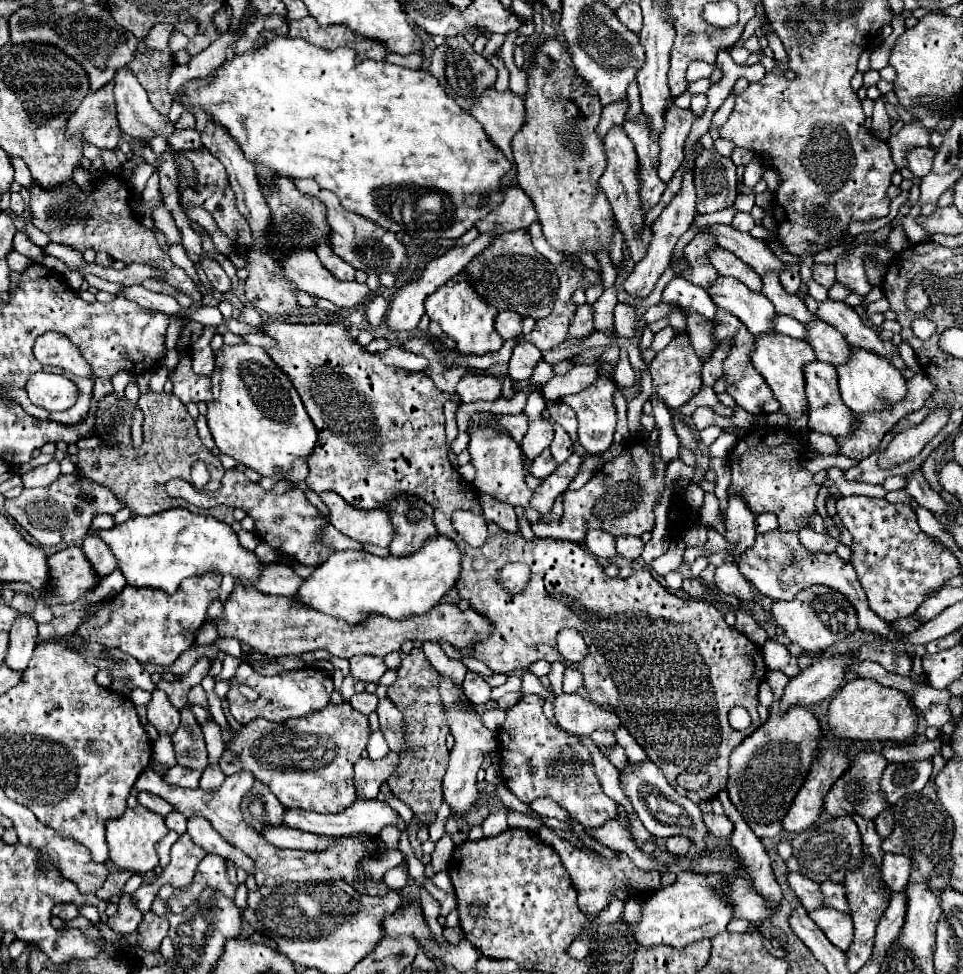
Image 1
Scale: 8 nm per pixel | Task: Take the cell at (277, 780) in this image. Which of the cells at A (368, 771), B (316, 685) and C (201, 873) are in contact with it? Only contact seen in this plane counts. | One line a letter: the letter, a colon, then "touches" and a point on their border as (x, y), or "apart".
A: touches (353, 776)
B: touches (285, 720)
C: apart

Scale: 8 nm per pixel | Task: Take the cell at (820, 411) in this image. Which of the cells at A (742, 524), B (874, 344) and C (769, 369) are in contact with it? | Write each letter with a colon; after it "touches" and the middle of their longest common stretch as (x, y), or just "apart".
A: apart
B: apart
C: touches (804, 382)

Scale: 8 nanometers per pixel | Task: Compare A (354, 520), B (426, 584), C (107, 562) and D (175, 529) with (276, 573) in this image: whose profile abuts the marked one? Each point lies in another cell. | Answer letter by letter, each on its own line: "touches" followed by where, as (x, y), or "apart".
A: apart
B: touches (297, 590)
C: apart
D: touches (258, 575)

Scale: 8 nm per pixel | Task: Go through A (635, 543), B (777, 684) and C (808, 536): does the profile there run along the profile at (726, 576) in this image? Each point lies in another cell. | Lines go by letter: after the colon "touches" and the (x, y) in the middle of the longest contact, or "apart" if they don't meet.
A: apart
B: apart
C: apart

